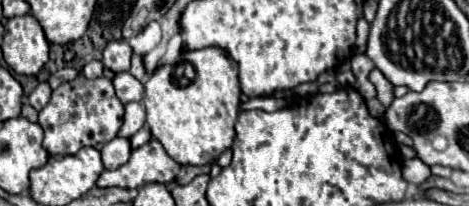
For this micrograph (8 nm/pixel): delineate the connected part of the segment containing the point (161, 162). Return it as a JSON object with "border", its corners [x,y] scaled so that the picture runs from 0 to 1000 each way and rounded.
{"border":[[[318,680],[313,699],[279,738],[271,796],[254,806],[249,825],[220,825],[207,874],[207,903],[296,913],[318,883],[360,893],[373,874],[377,816],[382,796],[348,728],[348,709],[335,680]]]}

